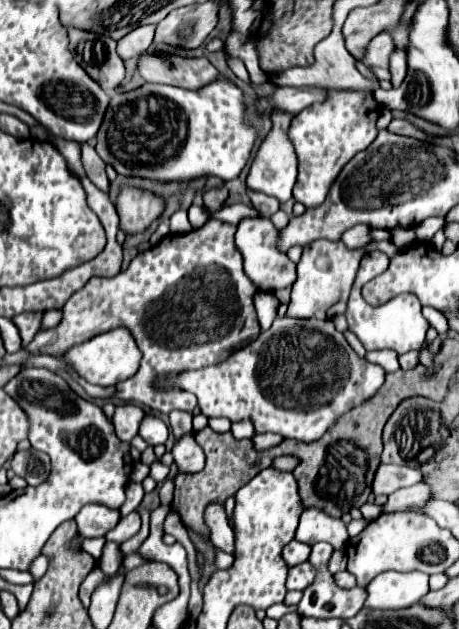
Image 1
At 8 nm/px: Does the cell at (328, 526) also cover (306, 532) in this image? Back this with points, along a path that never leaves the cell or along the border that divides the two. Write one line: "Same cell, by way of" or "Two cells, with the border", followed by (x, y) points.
Same cell, by way of (313, 530)

